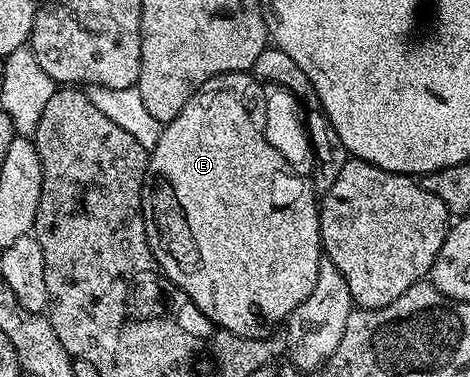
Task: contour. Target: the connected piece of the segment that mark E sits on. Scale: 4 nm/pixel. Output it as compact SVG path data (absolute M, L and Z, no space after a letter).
M229 72L226 76L216 76L207 82L203 82L203 86L199 86L199 90L195 90L195 94L191 94L191 98L187 98L187 106L183 106L183 110L179 110L179 114L170 124L162 127L159 142L149 152L149 165L145 171L145 181L141 187L141 211L145 213L146 221L149 223L148 227L145 229L145 233L149 239L153 257L157 259L157 265L161 267L163 275L166 276L172 284L182 288L187 294L187 298L191 298L191 302L195 307L197 307L198 310L217 328L226 328L228 332L235 334L236 336L255 336L260 338L266 335L270 330L276 329L282 322L287 321L289 315L291 315L295 308L312 294L312 291L315 289L316 276L320 272L320 266L323 261L323 249L321 246L321 217L319 215L318 193L313 191L313 185L306 177L297 176L296 173L289 168L287 161L282 158L280 152L275 150L275 147L268 144L267 138L259 127L258 121L256 119L253 121L252 114L245 109L245 95L249 92L249 80L251 81L249 72Z

